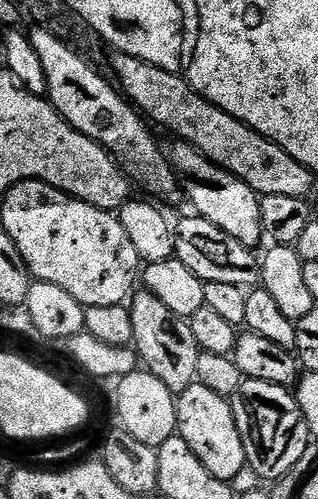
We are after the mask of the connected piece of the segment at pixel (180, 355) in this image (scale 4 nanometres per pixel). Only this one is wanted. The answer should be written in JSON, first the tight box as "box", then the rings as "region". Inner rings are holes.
{"box":[130,291,201,395],"region":[[[147,291],[137,292],[131,298],[130,308],[134,323],[132,345],[139,364],[147,372],[162,379],[162,383],[166,383],[166,387],[174,395],[186,391],[186,387],[197,384],[196,372],[201,352],[187,320],[172,316],[169,309],[154,294]]]}

